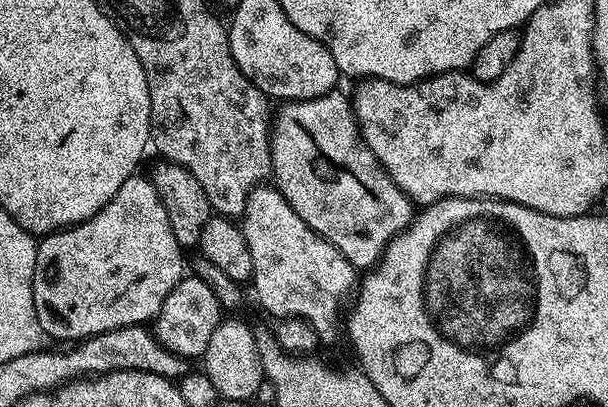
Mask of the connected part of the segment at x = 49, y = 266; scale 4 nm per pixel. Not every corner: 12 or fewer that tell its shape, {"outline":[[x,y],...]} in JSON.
{"outline":[[152,181],[38,241],[50,339],[152,323],[186,277]]}

